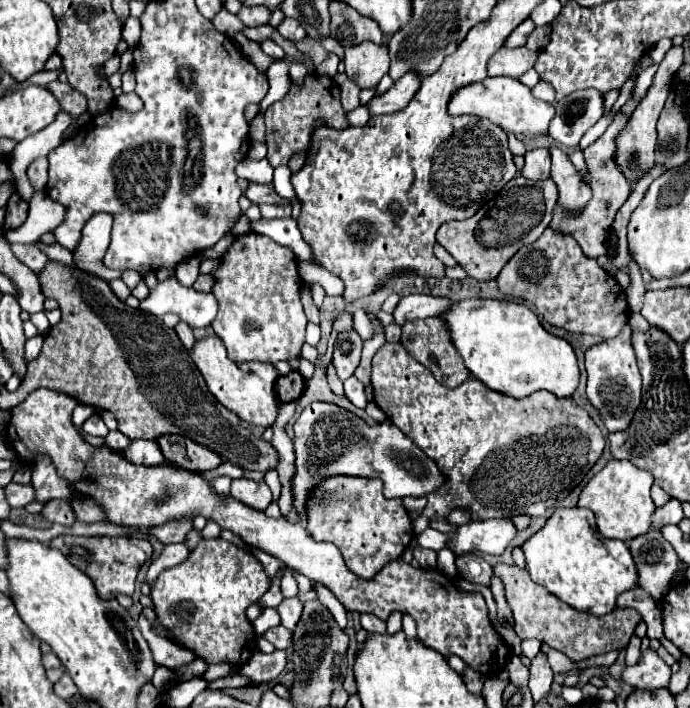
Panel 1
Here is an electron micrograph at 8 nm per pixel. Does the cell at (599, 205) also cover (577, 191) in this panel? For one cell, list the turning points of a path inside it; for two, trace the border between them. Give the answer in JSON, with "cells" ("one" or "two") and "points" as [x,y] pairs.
{"cells":"two","points":[[557,203],[570,212],[577,212],[587,205],[591,200],[592,191],[589,185],[583,183],[580,175]]}

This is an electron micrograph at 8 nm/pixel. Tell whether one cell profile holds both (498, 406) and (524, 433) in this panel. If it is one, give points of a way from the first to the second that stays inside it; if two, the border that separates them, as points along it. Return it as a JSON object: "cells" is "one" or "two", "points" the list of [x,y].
{"cells":"one","points":[[511,420]]}

